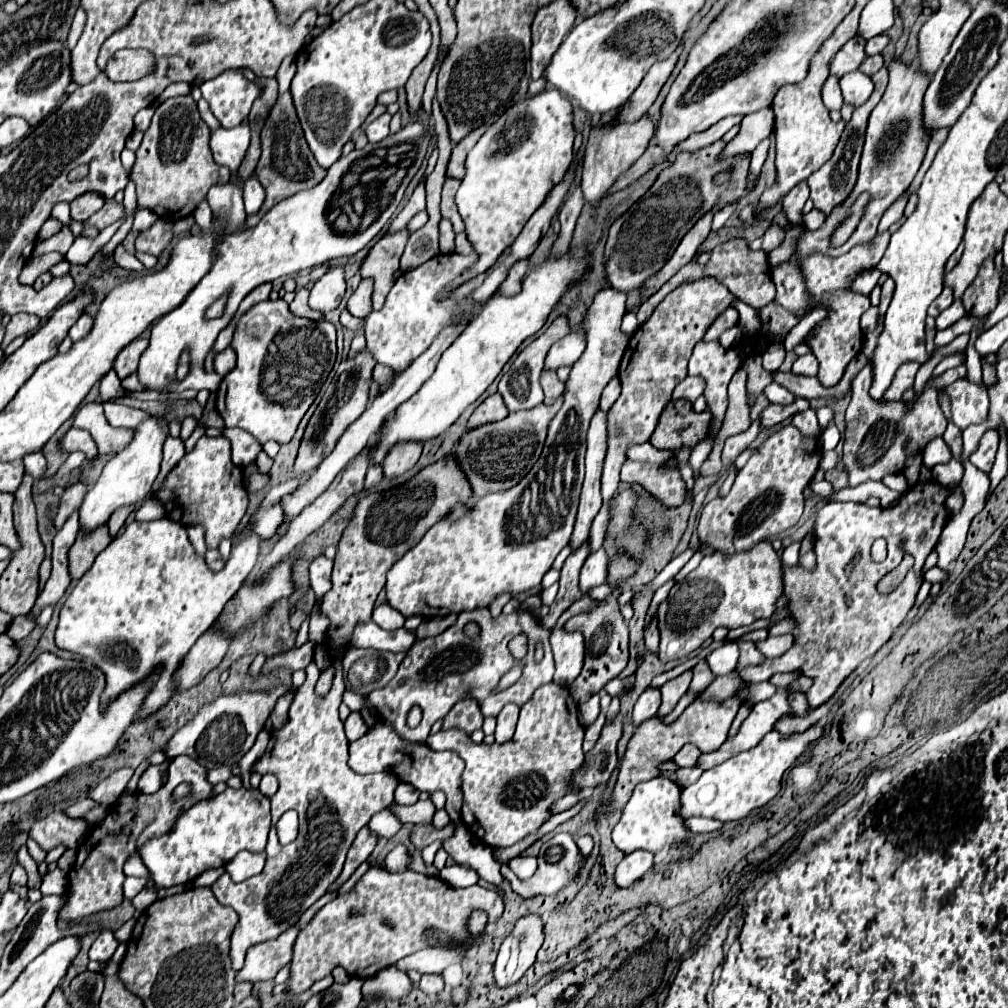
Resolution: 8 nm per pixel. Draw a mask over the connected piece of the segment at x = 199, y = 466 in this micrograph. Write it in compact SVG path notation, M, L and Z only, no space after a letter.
M202 435L192 451L188 451L176 467L166 475L154 497L164 505L166 517L190 527L202 525L208 549L218 549L222 539L230 539L248 509L248 491L242 485L244 473L232 463L230 441L226 437Z

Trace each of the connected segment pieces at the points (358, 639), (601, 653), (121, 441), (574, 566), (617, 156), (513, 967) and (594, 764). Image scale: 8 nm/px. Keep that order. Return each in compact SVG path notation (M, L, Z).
M374 621L356 625L356 631L352 635L354 647L372 647L378 651L392 651L392 653L404 653L412 643L416 641L416 633L408 631L406 627L396 631L386 631L378 627Z
M616 591L614 595L610 595L600 607L596 607L594 611L586 611L580 615L570 617L564 623L564 631L572 633L572 631L580 631L586 637L586 651L592 653L592 671L590 673L582 673L578 675L578 679L572 683L570 693L578 703L586 703L594 693L598 693L600 689L604 689L604 685L610 679L616 679L622 669L628 663L628 627L622 621L622 615L618 611L618 597L620 591Z
M88 403L84 405L78 415L74 417L74 427L86 429L92 439L98 445L100 455L116 455L120 453L132 439L134 439L134 429L126 427L112 427L104 415L104 409L100 403Z
M588 543L584 547L580 547L580 551L576 553L570 553L570 557L564 561L564 567L560 571L560 589L558 589L558 595L554 599L554 603L550 605L550 613L546 617L542 617L542 627L544 629L550 629L554 627L554 623L558 621L558 617L574 603L582 597L582 591L578 587L578 575L580 575L580 569L586 561L586 557L590 555L588 551Z
M644 115L644 119L636 123L616 123L612 125L612 129L600 131L592 139L588 139L584 163L582 163L582 179L580 179L584 199L590 201L592 205L598 205L608 195L616 179L622 173L626 173L636 163L636 159L646 151L652 137L654 137L654 123L648 115Z
M538 915L520 917L514 931L504 939L494 963L494 979L500 989L518 983L536 961L536 953L544 941L542 921Z
M618 715L612 725L606 723L598 743L594 745L592 751L586 753L586 761L584 761L584 771L580 771L580 775L576 775L576 783L574 787L578 789L586 789L586 787L596 787L608 781L610 773L614 771L618 757L616 757L616 743L622 737L622 715Z

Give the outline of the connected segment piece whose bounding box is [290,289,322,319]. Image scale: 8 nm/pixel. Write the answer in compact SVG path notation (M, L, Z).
M300 289L294 297L294 301L290 303L290 311L298 317L308 317L308 319L320 319L322 315L318 311L312 311L308 307L308 289Z

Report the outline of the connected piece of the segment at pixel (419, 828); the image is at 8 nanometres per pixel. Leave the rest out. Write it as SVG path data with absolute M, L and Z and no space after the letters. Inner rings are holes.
M416 825L414 827L414 833L412 833L412 843L416 847L426 847L426 845L430 845L436 839L450 837L452 833L454 831L450 829L450 825L446 825L444 829L434 829L434 827L428 827L428 825Z

